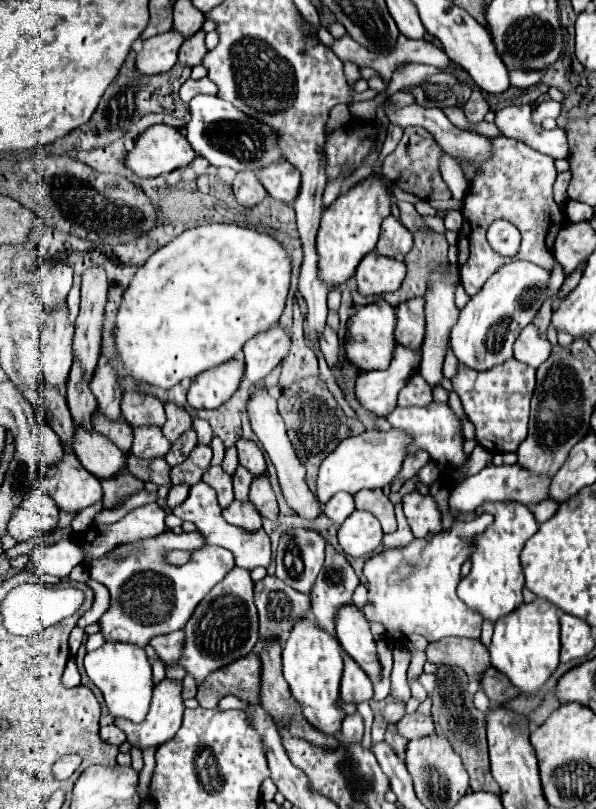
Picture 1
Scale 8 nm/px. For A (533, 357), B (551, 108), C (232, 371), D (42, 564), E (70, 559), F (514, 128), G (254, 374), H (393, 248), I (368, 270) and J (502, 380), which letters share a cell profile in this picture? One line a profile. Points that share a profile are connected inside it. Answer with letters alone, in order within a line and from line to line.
A
B
C
D E
F
G
H
I
J

